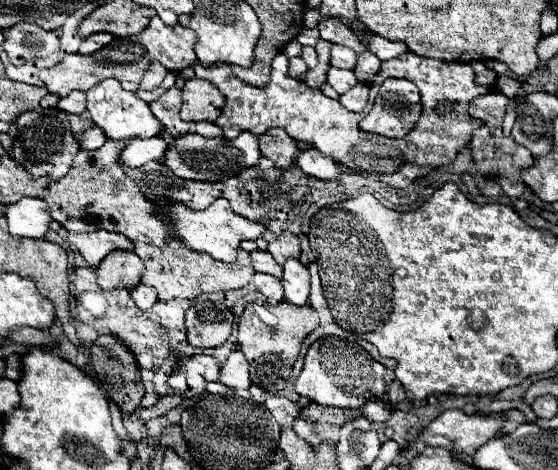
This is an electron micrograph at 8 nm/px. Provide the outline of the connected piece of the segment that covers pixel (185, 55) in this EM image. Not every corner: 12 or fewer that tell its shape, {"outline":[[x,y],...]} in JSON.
{"outline":[[154,16],[144,32],[40,70],[60,98],[106,78],[136,92],[146,64],[196,66],[196,34]]}

